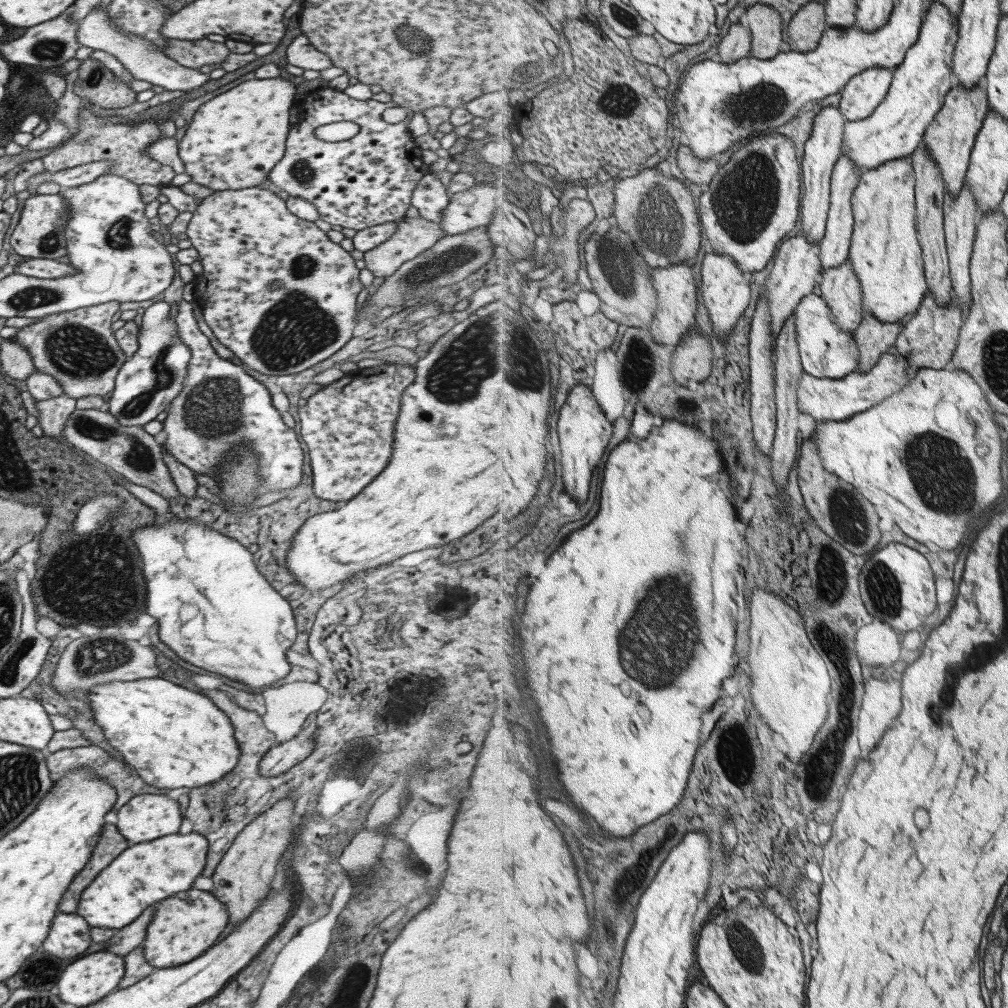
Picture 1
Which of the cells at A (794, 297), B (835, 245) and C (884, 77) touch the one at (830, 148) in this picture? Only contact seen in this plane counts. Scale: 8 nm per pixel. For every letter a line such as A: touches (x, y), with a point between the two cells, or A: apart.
A: touches (809, 239)
B: touches (830, 198)
C: touches (844, 113)

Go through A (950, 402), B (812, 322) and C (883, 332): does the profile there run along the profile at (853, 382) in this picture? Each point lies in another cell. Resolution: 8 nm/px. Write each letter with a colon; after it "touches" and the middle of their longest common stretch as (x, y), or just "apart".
A: touches (866, 409)
B: touches (829, 377)
C: touches (874, 365)

